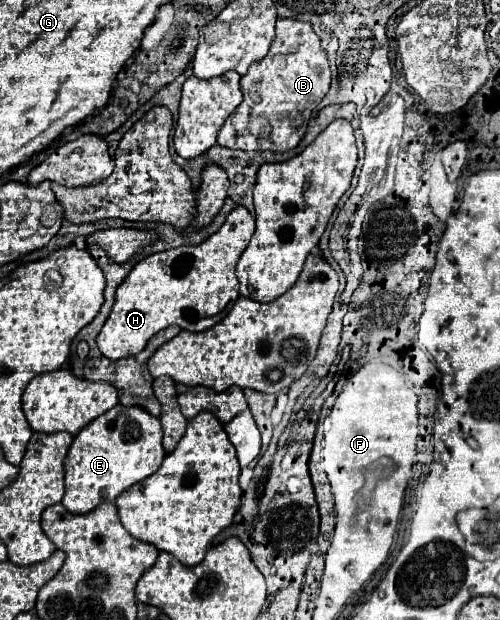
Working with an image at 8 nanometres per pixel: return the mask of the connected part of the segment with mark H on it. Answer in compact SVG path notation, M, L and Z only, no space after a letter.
M235 206L225 224L199 246L181 246L139 260L119 284L115 304L103 324L97 346L105 358L121 360L139 354L151 336L177 324L189 332L203 332L227 316L227 308L239 298L235 264L255 232L255 220L247 208Z

